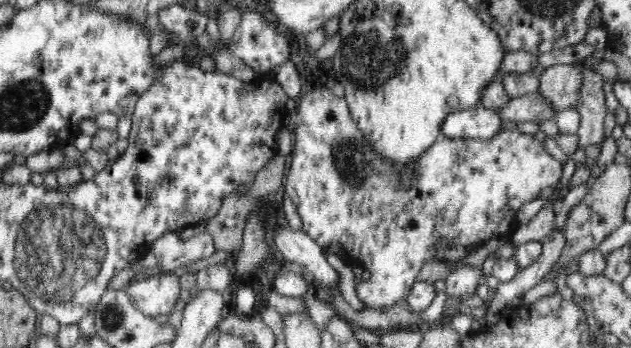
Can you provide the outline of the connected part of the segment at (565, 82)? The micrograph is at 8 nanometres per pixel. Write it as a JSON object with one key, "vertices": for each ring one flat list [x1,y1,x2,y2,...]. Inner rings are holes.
{"vertices":[[555,64,539,75,539,93,553,105,557,112,572,108,579,100,583,82,580,66]]}

